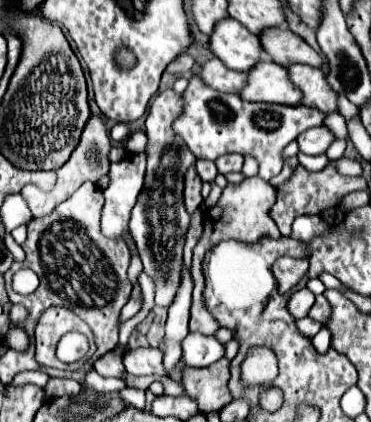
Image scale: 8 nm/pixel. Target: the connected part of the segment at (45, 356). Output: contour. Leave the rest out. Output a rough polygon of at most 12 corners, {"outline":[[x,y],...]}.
{"outline":[[51,307],[35,325],[35,359],[55,369],[57,341],[69,331],[87,335],[83,323],[67,307]]}

